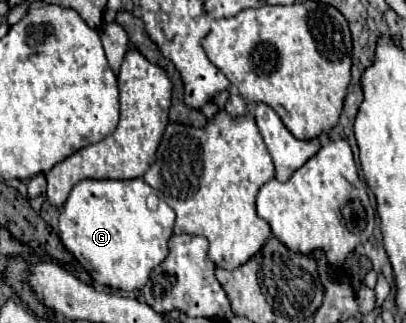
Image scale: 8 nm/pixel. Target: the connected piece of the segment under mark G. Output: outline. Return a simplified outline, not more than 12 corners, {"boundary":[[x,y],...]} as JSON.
{"boundary":[[86,179],[60,237],[94,281],[136,291],[174,211],[144,179]]}

